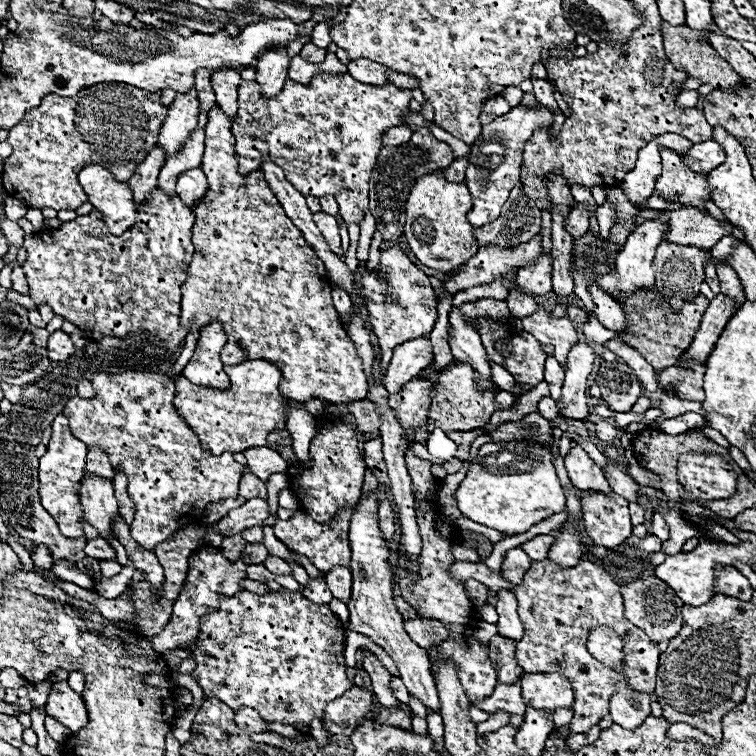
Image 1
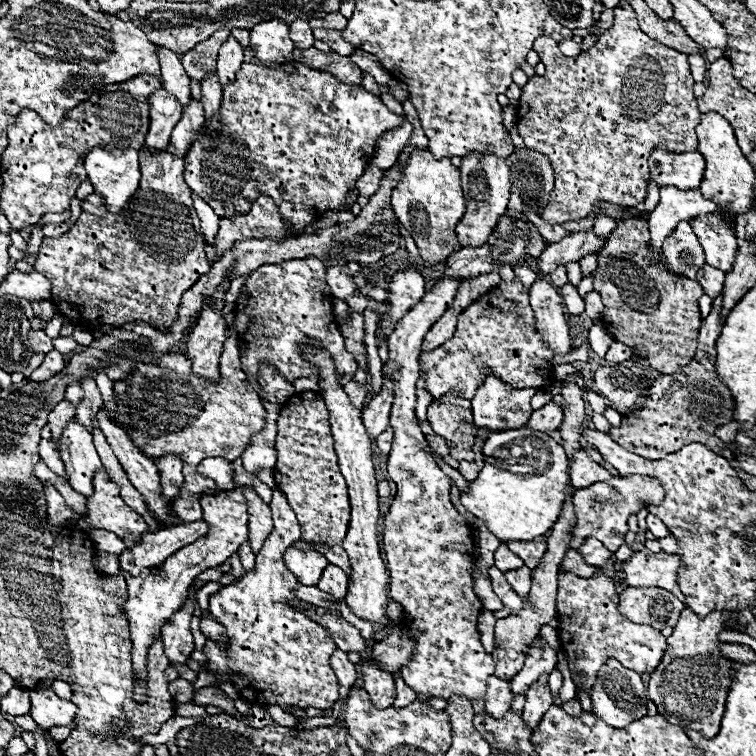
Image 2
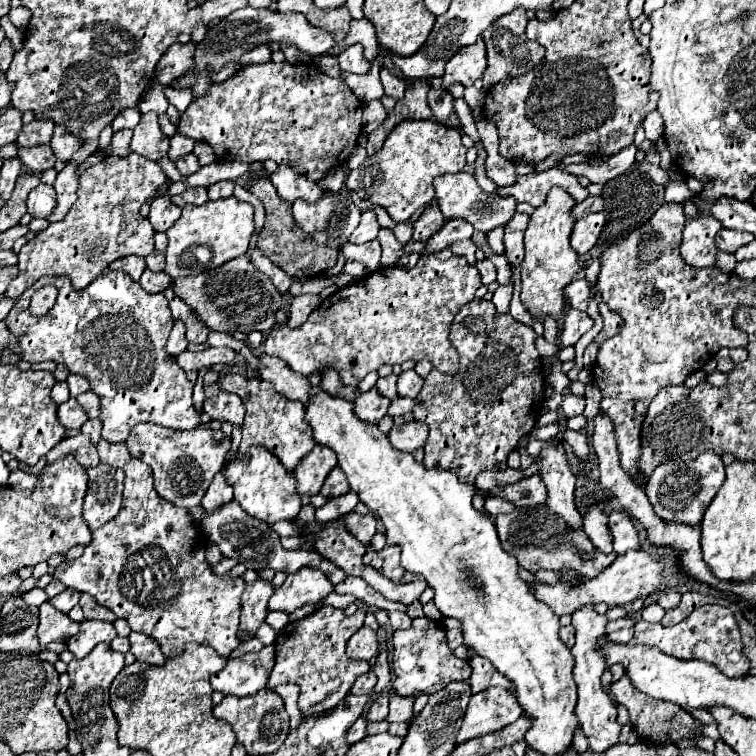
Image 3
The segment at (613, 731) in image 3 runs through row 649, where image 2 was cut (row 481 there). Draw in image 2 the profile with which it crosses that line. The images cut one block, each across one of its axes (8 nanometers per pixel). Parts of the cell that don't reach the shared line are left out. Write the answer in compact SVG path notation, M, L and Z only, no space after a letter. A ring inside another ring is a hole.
M578 450L574 454L574 462L570 466L570 480L576 488L586 488L590 484L596 484L598 480L610 480L610 476L612 474L594 460L590 460L584 450Z

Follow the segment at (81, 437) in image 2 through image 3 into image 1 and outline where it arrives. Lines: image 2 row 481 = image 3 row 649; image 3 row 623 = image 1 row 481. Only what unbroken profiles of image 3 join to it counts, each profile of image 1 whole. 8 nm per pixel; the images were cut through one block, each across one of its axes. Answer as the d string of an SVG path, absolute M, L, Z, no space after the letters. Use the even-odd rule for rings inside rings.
M84 478L82 488L80 488L80 504L84 510L84 520L90 522L100 538L106 542L114 536L114 520L118 518L118 504L114 498L112 482L102 480L102 478Z

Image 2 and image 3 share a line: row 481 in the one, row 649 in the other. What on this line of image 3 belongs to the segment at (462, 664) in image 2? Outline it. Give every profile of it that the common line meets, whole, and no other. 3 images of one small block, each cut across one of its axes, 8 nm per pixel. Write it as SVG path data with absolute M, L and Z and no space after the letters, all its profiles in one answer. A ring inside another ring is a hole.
M426 616L414 618L412 626L408 630L396 630L392 642L394 642L392 688L400 696L430 694L432 690L436 690L452 680L468 680L470 678L472 668L470 668L468 660L460 660L450 652L450 648L446 644L446 630L438 622L434 622Z

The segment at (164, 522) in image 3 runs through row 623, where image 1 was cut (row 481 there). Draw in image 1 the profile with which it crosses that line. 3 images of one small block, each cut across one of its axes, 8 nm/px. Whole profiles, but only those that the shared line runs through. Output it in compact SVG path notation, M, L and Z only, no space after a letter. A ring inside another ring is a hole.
M96 372L91 378L96 391L94 398L72 396L64 414L70 420L72 434L82 440L88 448L96 446L108 454L110 464L120 470L128 478L128 496L134 502L134 522L130 524L132 538L146 550L154 552L154 548L174 536L178 530L188 528L204 516L204 510L212 502L228 500L238 496L238 480L246 466L240 466L232 452L224 452L220 456L212 456L210 450L204 450L198 436L184 422L184 418L174 408L174 382L166 374L158 372Z

